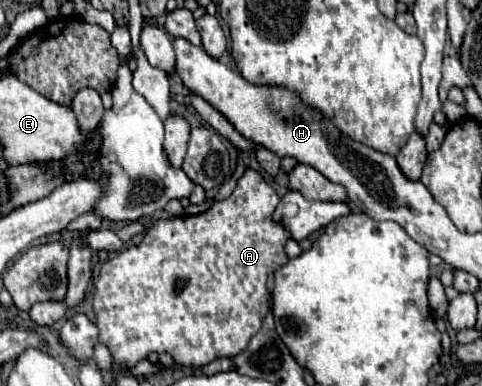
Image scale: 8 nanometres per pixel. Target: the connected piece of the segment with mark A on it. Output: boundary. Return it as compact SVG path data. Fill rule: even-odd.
M247 169L233 193L223 201L215 201L209 211L157 219L145 231L139 245L115 253L101 267L93 295L99 341L105 343L123 365L135 365L135 361L157 351L169 353L177 365L203 367L213 359L235 357L247 349L251 337L261 329L269 313L271 293L267 289L267 277L289 261L285 243L291 239L291 233L273 219L279 201L281 197L261 173Z

